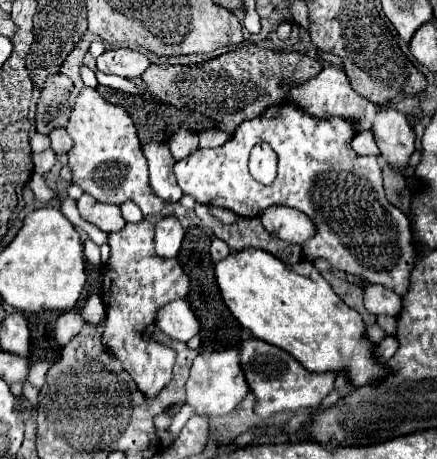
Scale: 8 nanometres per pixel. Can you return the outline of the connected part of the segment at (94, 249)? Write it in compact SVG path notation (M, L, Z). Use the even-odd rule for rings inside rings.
M91 240L85 242L85 260L91 266L101 266L101 254L99 254L99 246L93 244Z

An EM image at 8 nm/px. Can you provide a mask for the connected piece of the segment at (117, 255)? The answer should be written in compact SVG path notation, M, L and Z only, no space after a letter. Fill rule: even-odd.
M141 220L137 224L125 224L123 230L107 236L111 256L103 272L103 304L107 308L107 316L101 338L105 350L121 362L123 370L149 400L153 400L171 382L177 354L173 348L147 336L145 328L155 324L155 314L161 306L189 294L189 278L183 274L175 258L157 256L153 250L153 234L155 224Z

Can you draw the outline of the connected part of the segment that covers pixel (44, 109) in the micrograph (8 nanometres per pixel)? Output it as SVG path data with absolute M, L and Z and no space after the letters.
M63 74L49 76L43 82L35 116L35 128L39 134L49 134L57 126L67 126L71 114L69 106L71 90L73 82Z

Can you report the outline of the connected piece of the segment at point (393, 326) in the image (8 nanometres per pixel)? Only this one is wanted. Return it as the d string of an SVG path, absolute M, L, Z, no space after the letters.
M381 314L381 316L377 316L377 324L379 324L381 328L385 328L385 332L391 334L391 336L397 332L397 316Z

